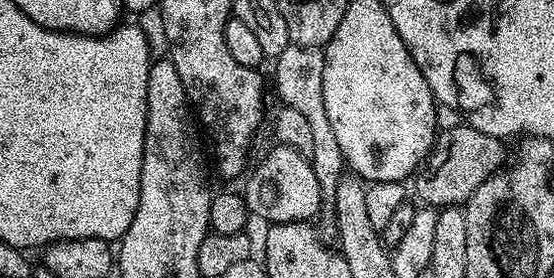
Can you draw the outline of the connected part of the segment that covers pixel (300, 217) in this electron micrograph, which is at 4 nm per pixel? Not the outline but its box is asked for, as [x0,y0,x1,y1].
[244,146,324,225]

